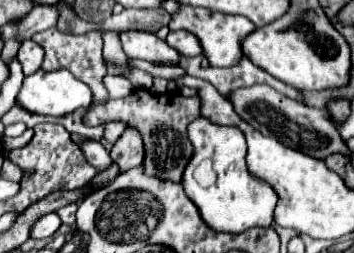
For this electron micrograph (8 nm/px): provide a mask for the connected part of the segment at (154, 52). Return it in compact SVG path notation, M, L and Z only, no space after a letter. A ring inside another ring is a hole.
M132 30L120 34L120 40L128 58L148 60L148 62L168 62L168 64L180 62L180 54L172 50L172 46L168 46L166 40L160 40L152 32Z

